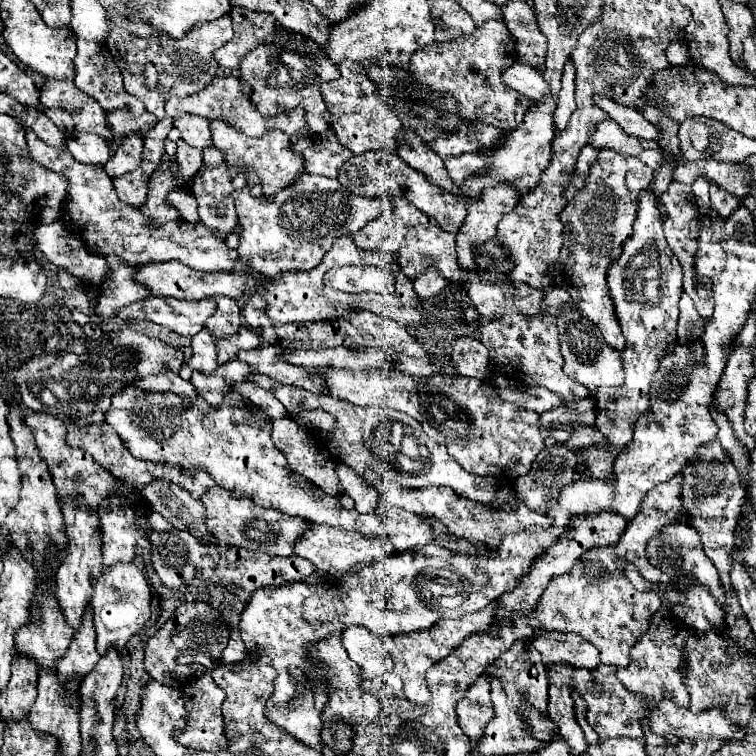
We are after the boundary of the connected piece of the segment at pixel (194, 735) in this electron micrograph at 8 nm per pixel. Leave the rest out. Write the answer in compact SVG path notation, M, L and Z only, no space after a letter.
M206 671L200 679L190 681L184 687L184 705L188 711L188 723L182 731L174 731L174 737L184 745L184 747L202 747L206 751L216 751L226 747L226 737L224 737L224 723L222 723L222 703L226 699L226 693L210 679L210 673Z

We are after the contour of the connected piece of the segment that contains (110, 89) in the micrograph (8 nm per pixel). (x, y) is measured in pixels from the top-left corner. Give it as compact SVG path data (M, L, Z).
M78 39L76 43L78 43L78 53L76 53L76 59L74 59L74 83L82 91L92 95L100 103L102 109L130 107L138 115L138 111L144 109L144 103L126 93L126 89L122 85L122 75L118 71L118 65L116 65L114 59L110 59L110 51L106 51L104 45L100 47L98 43L90 43L90 41L84 41L84 39Z

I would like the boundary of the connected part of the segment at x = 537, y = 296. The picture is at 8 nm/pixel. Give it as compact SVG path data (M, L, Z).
M514 287L514 303L520 313L524 315L538 315L540 311L540 301L542 301L542 291L530 291L530 287Z

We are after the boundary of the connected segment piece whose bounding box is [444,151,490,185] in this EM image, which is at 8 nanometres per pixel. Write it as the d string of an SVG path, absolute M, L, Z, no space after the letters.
M482 151L482 155L460 155L460 157L448 157L444 159L448 177L458 185L462 183L462 179L466 179L466 175L470 175L470 171L478 171L478 167L482 167L482 159L486 159L490 151Z

